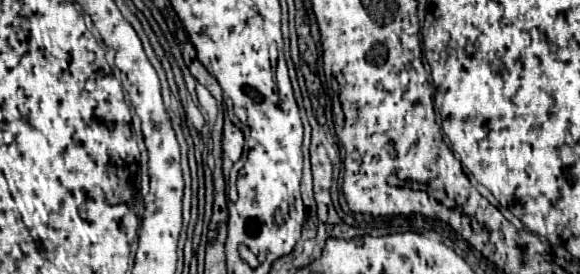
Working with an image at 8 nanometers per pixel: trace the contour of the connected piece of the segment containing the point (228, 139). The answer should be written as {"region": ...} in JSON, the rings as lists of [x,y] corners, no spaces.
{"region":[[[225,123],[223,135],[223,165],[233,165],[243,153],[243,133],[233,123]]]}

